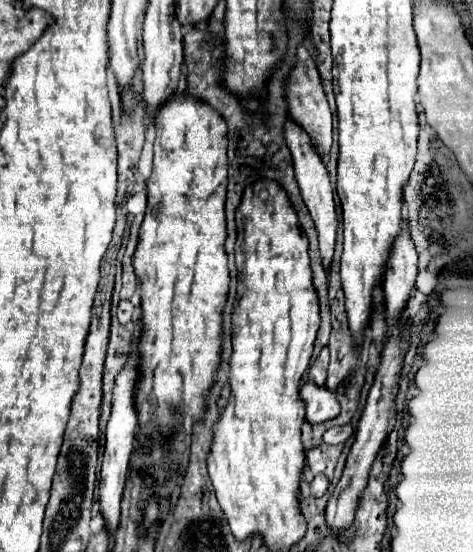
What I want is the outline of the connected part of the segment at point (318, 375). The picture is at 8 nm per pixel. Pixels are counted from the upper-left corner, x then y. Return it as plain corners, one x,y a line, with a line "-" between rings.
322,348
320,356
316,358
316,362
312,364
308,376
316,386
324,386
326,382
326,370
328,370
328,348

